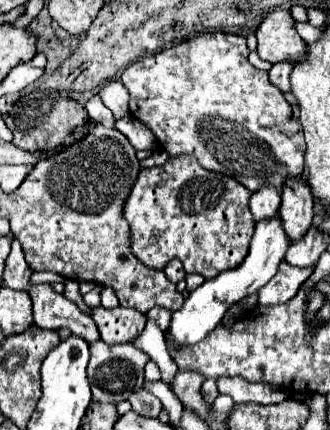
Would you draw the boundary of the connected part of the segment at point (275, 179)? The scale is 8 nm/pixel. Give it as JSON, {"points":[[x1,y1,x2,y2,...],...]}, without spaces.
{"points":[[223,32,201,34,155,56,133,62,123,70,121,82,131,94,131,116,143,122,157,136,169,156,193,154,203,168,233,176,251,192,263,184,281,190,287,178,303,174,305,140,301,124,293,116,285,96,271,86,267,72,253,68,247,56,249,48,245,36]]}

